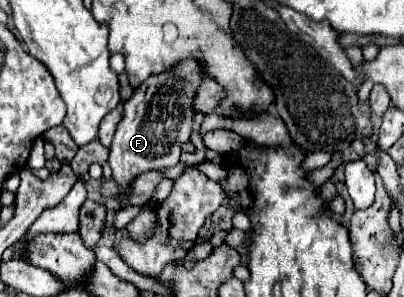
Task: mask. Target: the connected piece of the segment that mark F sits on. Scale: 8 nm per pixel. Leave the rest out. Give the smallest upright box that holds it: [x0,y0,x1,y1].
[109,59,205,209]

